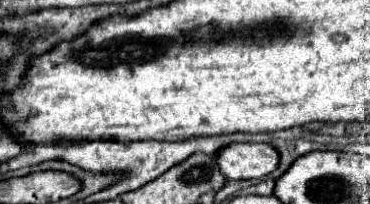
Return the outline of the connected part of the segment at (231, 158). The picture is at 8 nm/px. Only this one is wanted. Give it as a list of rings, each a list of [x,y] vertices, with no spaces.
[[[230,144],[218,154],[218,166],[228,180],[262,178],[278,168],[278,150],[272,144]]]

